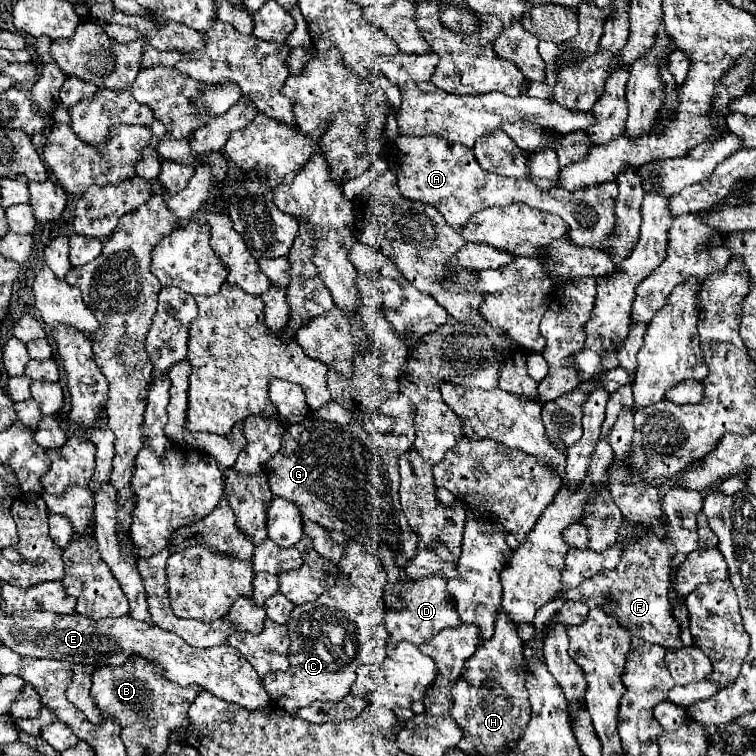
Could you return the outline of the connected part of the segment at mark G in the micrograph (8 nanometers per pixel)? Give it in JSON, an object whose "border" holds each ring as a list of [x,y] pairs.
{"border":[[[395,398],[387,402],[385,412],[391,418],[397,418],[393,434],[387,436],[365,434],[365,430],[361,430],[361,426],[353,426],[353,422],[341,426],[307,418],[299,424],[291,424],[285,428],[281,448],[277,454],[273,454],[273,458],[269,458],[269,462],[265,462],[263,472],[269,478],[273,496],[293,502],[301,510],[303,518],[317,522],[325,530],[343,532],[347,538],[361,542],[367,550],[377,552],[377,558],[385,568],[403,568],[419,548],[419,538],[413,534],[413,530],[409,530],[407,518],[399,506],[399,456],[405,454],[405,450],[409,450],[415,442],[415,406],[409,402],[409,398]]]}

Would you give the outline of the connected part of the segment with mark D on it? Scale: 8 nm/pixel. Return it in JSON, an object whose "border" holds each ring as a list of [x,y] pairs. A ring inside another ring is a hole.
{"border":[[[441,574],[415,580],[415,584],[407,592],[403,592],[401,598],[403,598],[403,610],[401,612],[387,610],[387,616],[385,616],[387,630],[389,630],[389,642],[387,642],[389,646],[395,646],[401,640],[407,640],[419,646],[421,642],[425,642],[425,638],[431,638],[443,628],[453,628],[461,624],[457,622],[457,612],[453,610],[453,606],[449,606],[447,582],[445,578],[441,578]]]}

